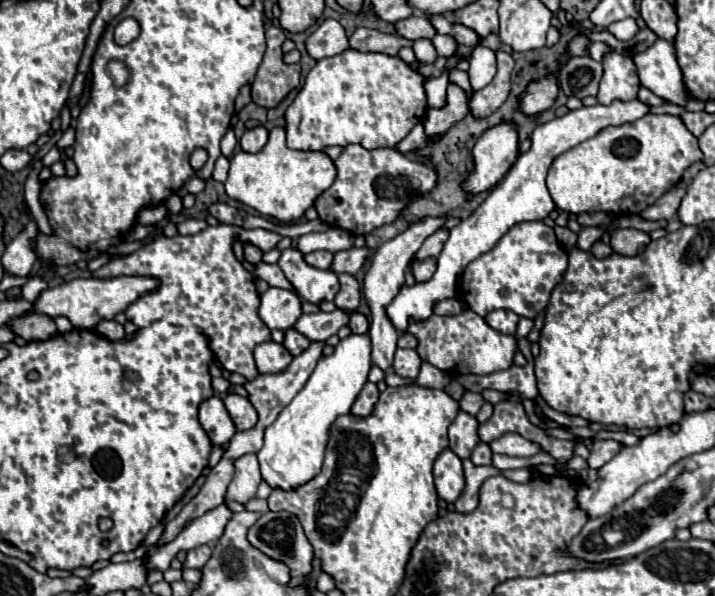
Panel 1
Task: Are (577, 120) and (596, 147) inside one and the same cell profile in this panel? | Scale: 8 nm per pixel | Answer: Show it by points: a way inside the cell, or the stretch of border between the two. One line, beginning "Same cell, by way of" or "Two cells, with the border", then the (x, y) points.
Two cells, with the border (549, 175), (552, 161), (558, 155), (564, 153), (564, 151), (568, 151), (568, 149), (591, 139), (606, 127), (633, 123), (636, 119), (642, 117)

